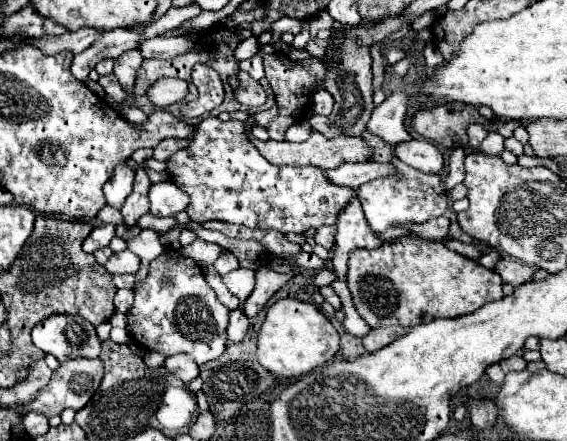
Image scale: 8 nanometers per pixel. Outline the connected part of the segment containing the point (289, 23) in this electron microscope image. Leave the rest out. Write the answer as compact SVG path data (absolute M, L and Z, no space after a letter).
M280 18L280 20L274 22L274 26L272 26L272 36L274 36L274 42L278 42L278 40L280 40L280 34L284 34L284 32L298 34L300 30L302 30L300 20L296 20L296 18Z

